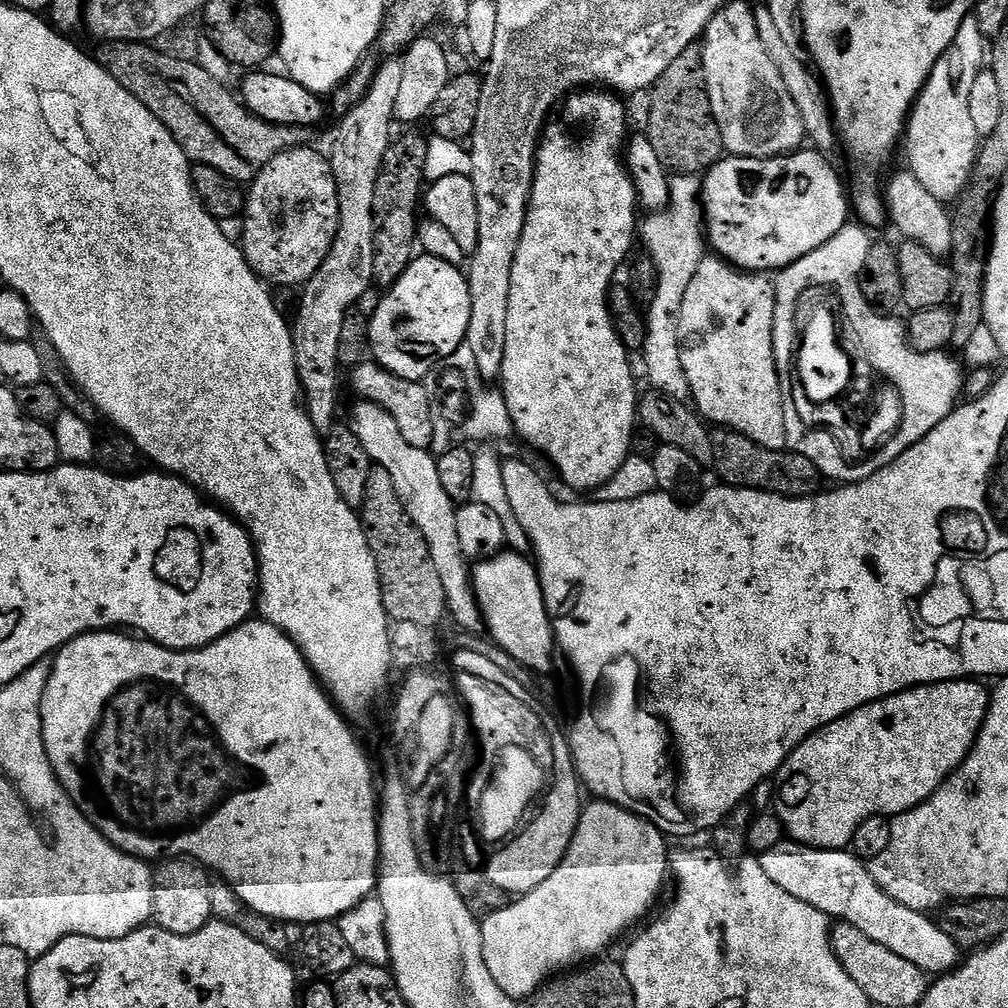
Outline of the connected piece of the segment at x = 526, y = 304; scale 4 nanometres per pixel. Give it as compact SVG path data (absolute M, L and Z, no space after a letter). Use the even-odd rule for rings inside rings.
M580 90L575 94L569 95L563 101L562 109L564 108L564 124L568 128L572 128L568 132L568 136L564 132L556 132L552 136L552 140L541 139L536 150L536 177L532 180L532 197L528 199L528 217L524 223L522 230L522 238L518 242L518 254L514 254L514 270L510 274L510 311L506 314L506 358L502 358L502 370L500 371L499 383L502 385L504 393L504 401L508 407L508 413L512 419L512 427L515 435L521 436L526 443L532 448L537 448L550 463L556 467L556 472L573 488L576 492L592 492L595 493L606 482L610 482L610 478L614 478L614 474L618 474L618 470L628 461L632 450L632 431L638 426L638 391L636 392L636 380L632 377L632 364L630 353L626 345L620 341L620 335L616 332L616 325L612 323L612 309L610 307L610 289L613 287L612 279L616 276L616 271L620 268L620 263L628 256L628 251L632 248L632 239L637 239L638 236L638 220L636 224L636 212L638 213L638 197L636 187L632 184L632 175L628 172L626 163L626 141L629 139L630 131L628 132L628 112L624 109L624 104L619 95L613 94L608 90Z

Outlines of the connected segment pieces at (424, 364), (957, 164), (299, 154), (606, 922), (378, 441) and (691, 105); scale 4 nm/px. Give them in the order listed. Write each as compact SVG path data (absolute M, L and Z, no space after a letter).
M427 254L417 255L402 278L383 295L366 327L371 359L390 374L423 381L436 364L450 358L467 341L470 286L467 275L457 265Z
M970 14L962 22L954 42L942 54L942 58L934 66L930 78L925 82L920 97L912 105L906 125L906 144L908 140L908 164L910 171L921 177L934 194L934 198L945 202L952 202L959 197L974 175L976 154L982 143L981 137L976 135L974 121L970 119L970 90L974 90L974 80L986 64L986 37L978 26L978 18Z
M308 147L287 148L266 162L246 192L244 257L269 285L307 284L326 262L340 225L338 186L329 157Z
M593 799L591 803L583 805L578 830L558 870L554 870L542 886L523 893L502 910L483 917L480 925L486 970L490 970L502 994L517 1002L527 1001L557 974L604 954L599 952L606 951L627 928L634 927L655 906L664 875L669 875L669 841L660 829L609 800Z
M356 402L352 408L350 427L358 442L366 446L366 454L370 454L373 465L390 470L390 478L394 478L394 490L398 490L398 498L402 498L406 514L410 514L414 526L418 526L422 538L426 538L430 558L438 570L438 578L442 578L442 590L446 590L450 620L452 616L453 622L468 632L483 633L485 620L472 584L472 568L466 554L462 554L458 539L457 505L453 504L450 494L442 490L436 456L429 449L410 446L410 442L402 438L398 422L394 422L394 418L390 418L390 414L376 404Z
M693 46L682 50L666 74L650 89L648 141L658 150L665 168L676 174L704 174L725 155L722 134L712 113L708 87L704 84L704 53Z

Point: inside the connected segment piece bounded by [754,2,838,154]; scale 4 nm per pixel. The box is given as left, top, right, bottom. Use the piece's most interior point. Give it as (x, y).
(806, 87)

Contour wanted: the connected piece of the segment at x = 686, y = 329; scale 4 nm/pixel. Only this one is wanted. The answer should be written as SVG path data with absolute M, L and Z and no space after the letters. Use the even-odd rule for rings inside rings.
M715 254L705 255L686 290L686 298L682 298L678 338L682 370L686 370L686 382L695 411L709 425L734 431L739 436L750 438L758 446L783 452L788 448L788 439L782 390L774 362L775 305L776 289L767 275L742 272Z

